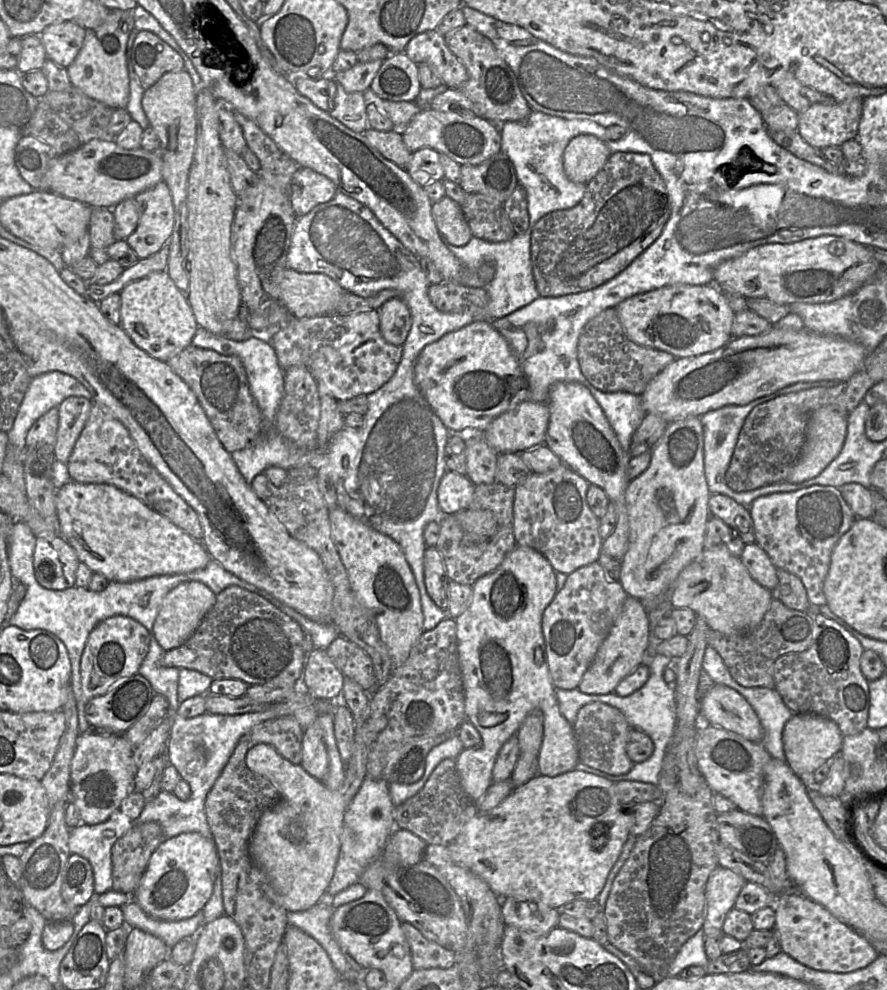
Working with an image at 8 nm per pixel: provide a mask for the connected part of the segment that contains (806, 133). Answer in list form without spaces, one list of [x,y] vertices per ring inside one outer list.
[[[863,99],[811,105],[798,113],[798,133],[815,148],[840,147],[844,142],[857,137]]]

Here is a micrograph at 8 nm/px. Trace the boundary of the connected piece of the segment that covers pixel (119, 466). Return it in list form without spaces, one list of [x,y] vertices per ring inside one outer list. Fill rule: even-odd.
[[[92,401],[89,417],[66,465],[73,481],[115,486],[166,517],[193,539],[202,541],[203,528],[197,513],[148,462],[126,427],[103,404]]]

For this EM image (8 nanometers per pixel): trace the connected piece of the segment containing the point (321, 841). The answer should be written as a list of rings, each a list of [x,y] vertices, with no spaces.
[[[345,677],[341,701],[353,714],[355,736],[345,780],[337,790],[327,788],[301,765],[284,759],[270,745],[256,745],[246,754],[247,767],[271,780],[280,792],[280,799],[258,820],[249,842],[249,854],[254,865],[266,875],[266,895],[287,911],[305,911],[319,903],[334,875],[341,849],[344,815],[367,776],[370,746],[365,744],[361,728],[370,717],[370,698],[361,685]]]

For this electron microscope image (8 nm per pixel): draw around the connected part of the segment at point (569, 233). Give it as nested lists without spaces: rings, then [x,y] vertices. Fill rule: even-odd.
[[[616,152],[611,154],[604,167],[587,183],[582,200],[575,207],[560,210],[543,216],[534,226],[531,237],[531,263],[540,297],[557,297],[584,292],[596,288],[609,281],[630,265],[636,257],[643,253],[662,233],[671,215],[671,202],[667,187],[661,175],[654,167],[649,155],[636,152]]]

